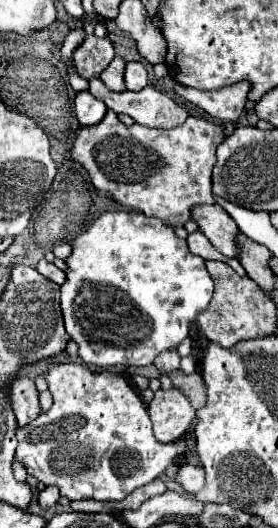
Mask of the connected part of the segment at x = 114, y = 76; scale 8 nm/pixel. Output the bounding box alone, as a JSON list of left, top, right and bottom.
[100,57,126,93]

